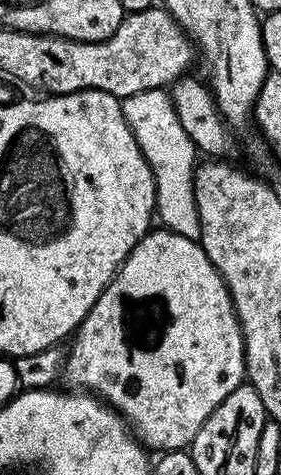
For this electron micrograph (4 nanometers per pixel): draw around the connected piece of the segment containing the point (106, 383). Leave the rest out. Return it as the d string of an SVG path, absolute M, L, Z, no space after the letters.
M166 228L152 229L133 248L133 252L119 266L119 271L113 276L113 280L101 292L101 296L93 304L93 308L85 316L85 320L75 331L70 339L71 350L66 351L62 381L67 381L68 387L79 392L90 392L94 397L107 403L111 409L123 415L128 427L133 431L136 438L143 443L144 447L152 451L166 452L168 450L182 450L190 447L191 441L197 436L201 424L233 392L233 388L244 385L247 365L245 364L245 348L243 347L243 333L237 312L233 308L231 293L223 282L222 276L213 268L209 256L205 256L203 247L194 238L186 238Z

